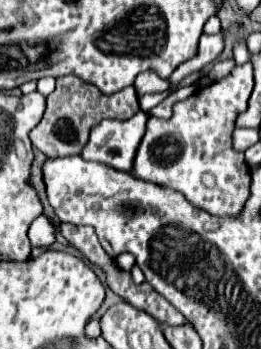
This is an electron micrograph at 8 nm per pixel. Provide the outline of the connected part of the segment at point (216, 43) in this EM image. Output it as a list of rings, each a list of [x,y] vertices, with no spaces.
[[[202,34],[200,38],[200,46],[198,46],[198,54],[196,58],[190,58],[188,62],[180,64],[174,74],[168,78],[170,84],[178,84],[184,76],[192,74],[192,72],[200,72],[206,64],[210,64],[220,52],[222,52],[222,42],[224,42],[224,34],[216,34],[216,36],[206,36]]]

